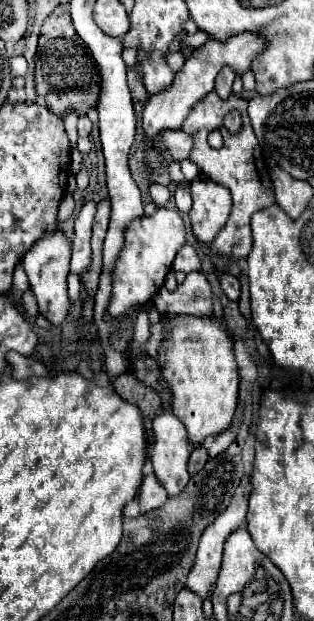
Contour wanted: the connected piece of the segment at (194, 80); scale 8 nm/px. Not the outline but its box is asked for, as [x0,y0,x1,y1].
[143,32,267,138]

